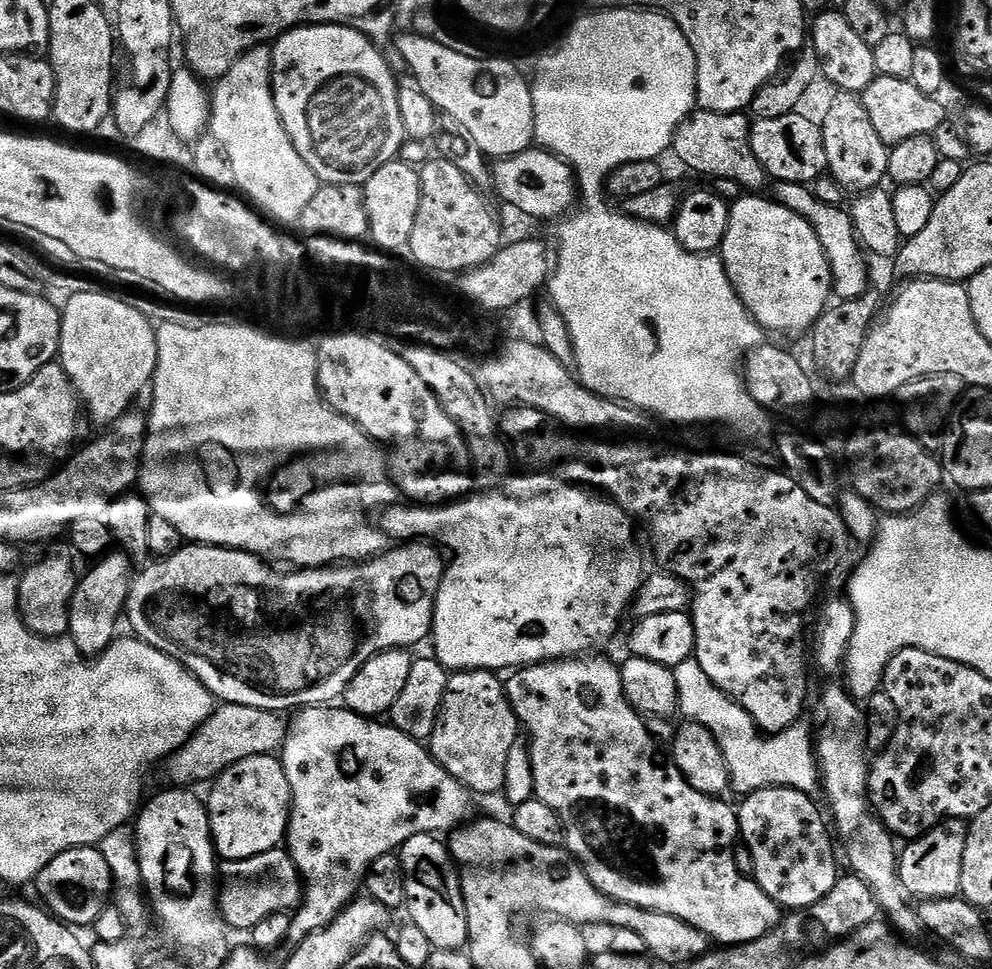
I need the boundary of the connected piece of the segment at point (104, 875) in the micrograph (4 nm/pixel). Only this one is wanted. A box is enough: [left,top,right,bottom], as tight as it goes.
[34,846,113,929]

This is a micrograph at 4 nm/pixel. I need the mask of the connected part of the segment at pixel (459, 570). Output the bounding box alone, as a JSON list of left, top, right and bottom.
[382,470,646,674]

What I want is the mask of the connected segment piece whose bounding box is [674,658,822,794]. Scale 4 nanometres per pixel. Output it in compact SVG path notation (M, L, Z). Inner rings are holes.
M694 658L682 662L674 668L676 674L676 685L678 686L678 698L680 699L678 708L685 712L687 719L696 724L702 724L714 734L722 754L726 758L728 767L728 778L731 791L739 794L757 792L760 788L797 788L800 792L816 794L821 791L822 777L820 766L816 759L816 746L814 743L813 729L808 729L804 722L797 722L781 732L774 732L768 735L761 732L751 714L742 705L737 704L732 697L726 695L723 689L710 679L702 670L702 666Z

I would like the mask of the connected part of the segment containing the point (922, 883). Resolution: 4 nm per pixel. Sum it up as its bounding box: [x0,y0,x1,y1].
[898,818,968,899]

